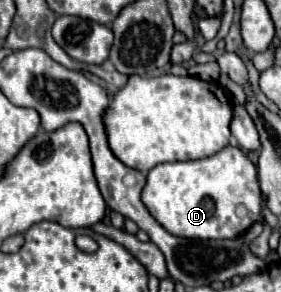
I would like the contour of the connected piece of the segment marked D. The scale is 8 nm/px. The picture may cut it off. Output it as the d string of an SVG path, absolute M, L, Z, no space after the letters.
M230 145L206 159L156 165L146 177L142 203L166 231L186 239L234 239L246 233L262 211L256 167Z

